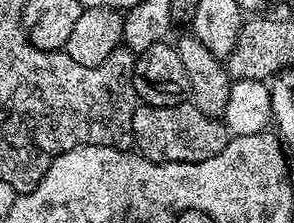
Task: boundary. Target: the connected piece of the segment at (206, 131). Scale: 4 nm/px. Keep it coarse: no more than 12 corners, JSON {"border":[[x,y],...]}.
{"border":[[192,101],[137,105],[135,149],[152,162],[205,162],[226,148],[220,118]]}

